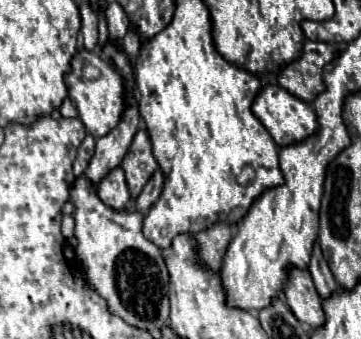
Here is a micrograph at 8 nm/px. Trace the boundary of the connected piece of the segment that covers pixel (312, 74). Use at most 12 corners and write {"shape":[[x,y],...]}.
{"shape":[[305,39],[303,55],[279,73],[279,85],[305,103],[323,93],[333,43]]}

